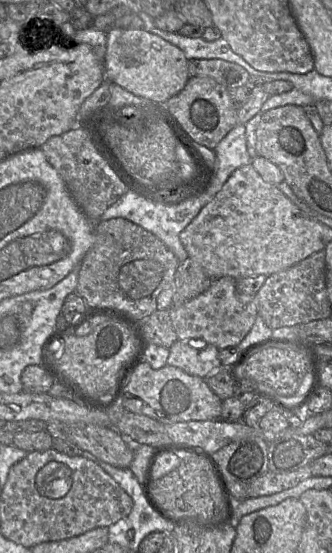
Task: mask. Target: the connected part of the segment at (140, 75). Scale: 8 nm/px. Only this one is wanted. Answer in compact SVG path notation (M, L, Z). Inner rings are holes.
M113 27L107 33L105 79L136 96L165 104L186 86L188 62L181 49L144 29Z

